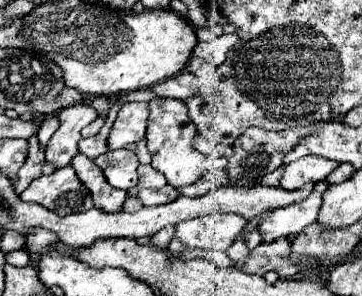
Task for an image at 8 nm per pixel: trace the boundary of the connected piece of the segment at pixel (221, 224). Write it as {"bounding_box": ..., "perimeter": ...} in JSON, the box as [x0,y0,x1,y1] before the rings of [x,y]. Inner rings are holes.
{"bounding_box":[175,214,249,250],"perimeter":[[[211,214],[195,220],[181,222],[175,236],[181,238],[189,248],[203,250],[227,250],[239,236],[245,234],[249,220],[239,214]]]}

